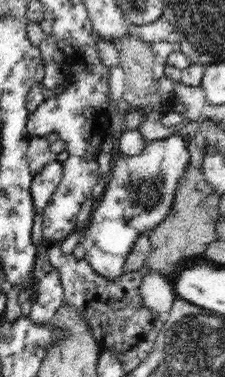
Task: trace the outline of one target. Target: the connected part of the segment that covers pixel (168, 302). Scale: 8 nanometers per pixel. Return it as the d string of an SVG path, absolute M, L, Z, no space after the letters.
M159 273L145 275L140 292L145 305L163 318L170 312L177 299L169 278Z

